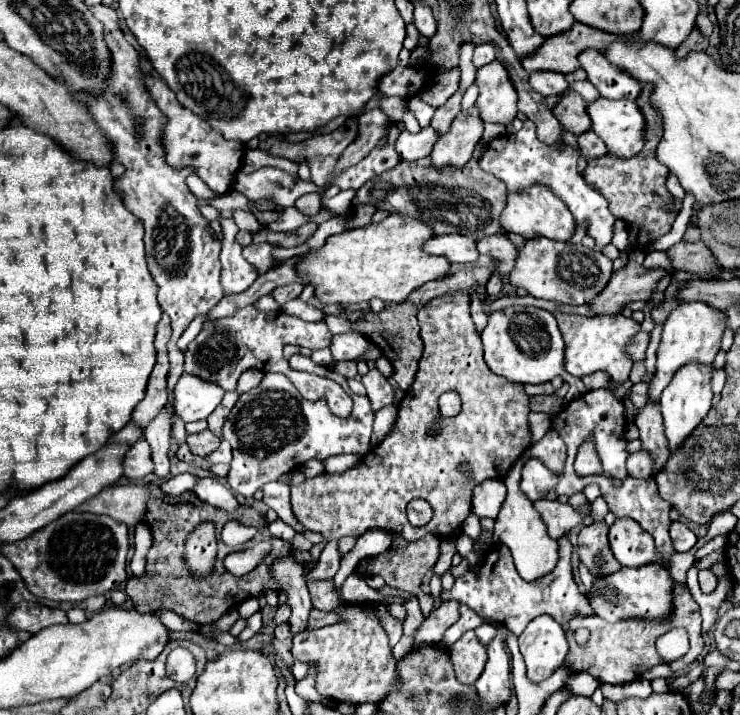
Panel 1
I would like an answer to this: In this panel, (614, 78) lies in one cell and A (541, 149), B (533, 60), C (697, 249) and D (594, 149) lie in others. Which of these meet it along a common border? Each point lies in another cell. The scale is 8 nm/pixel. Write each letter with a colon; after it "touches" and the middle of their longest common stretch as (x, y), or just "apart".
A: apart
B: touches (585, 49)
C: apart
D: apart

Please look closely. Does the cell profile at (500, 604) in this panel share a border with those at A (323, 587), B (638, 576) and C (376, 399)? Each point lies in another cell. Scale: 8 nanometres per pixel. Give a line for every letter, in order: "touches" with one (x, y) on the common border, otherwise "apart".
A: apart
B: touches (590, 606)
C: apart

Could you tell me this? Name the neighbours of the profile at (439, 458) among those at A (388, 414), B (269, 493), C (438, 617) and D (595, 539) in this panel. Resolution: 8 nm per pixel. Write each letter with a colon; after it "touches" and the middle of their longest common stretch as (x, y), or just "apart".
A: touches (390, 430)
B: touches (292, 510)
C: apart
D: apart

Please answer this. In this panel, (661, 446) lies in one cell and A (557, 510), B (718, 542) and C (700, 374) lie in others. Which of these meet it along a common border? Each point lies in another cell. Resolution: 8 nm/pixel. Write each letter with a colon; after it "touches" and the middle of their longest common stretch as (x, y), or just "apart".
A: apart
B: apart
C: touches (663, 425)

